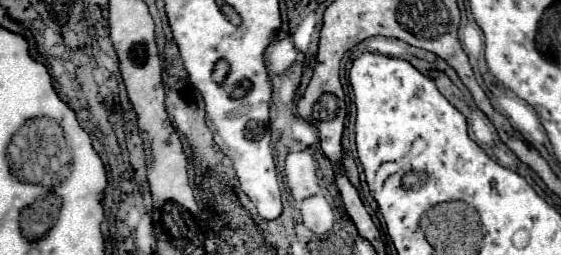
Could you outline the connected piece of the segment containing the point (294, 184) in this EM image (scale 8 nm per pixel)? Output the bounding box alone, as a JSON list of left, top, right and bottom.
[285,153,321,201]

